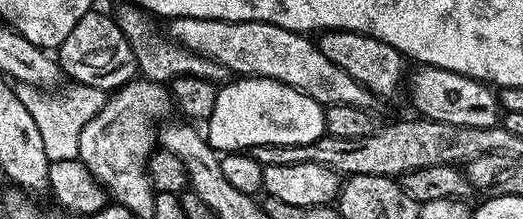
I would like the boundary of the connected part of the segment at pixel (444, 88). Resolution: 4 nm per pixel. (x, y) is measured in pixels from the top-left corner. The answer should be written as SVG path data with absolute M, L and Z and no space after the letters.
M422 65L417 70L411 79L409 76L408 91L410 87L410 97L418 110L415 112L421 118L444 125L464 125L468 129L492 129L503 122L502 104L493 86L439 67Z

